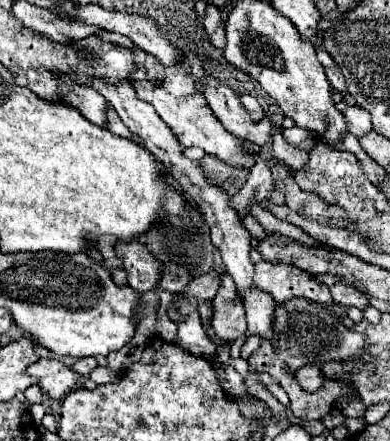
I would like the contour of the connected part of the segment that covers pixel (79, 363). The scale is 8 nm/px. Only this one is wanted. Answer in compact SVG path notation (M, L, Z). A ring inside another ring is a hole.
M79 358L79 360L75 360L73 362L73 370L75 372L79 372L79 374L83 374L83 376L89 376L89 372L93 370L93 368L97 368L99 364L97 364L97 360L95 358Z

